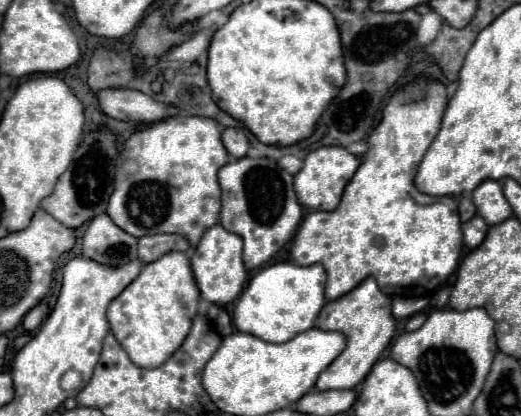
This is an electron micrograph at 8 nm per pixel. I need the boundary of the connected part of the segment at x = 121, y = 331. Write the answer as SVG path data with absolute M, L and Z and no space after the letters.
M169 251L145 265L139 277L109 305L111 331L133 363L139 367L159 367L185 341L197 315L199 299L201 293L193 279L189 257L181 251Z

